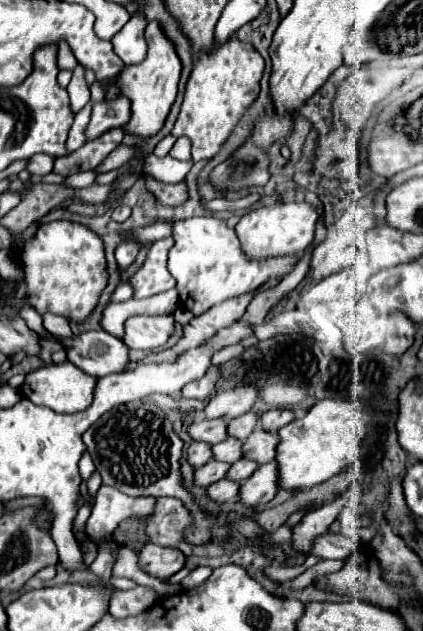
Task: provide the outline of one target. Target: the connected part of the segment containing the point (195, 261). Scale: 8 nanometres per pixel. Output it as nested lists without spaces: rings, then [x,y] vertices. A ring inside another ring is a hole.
[[[216,217],[176,220],[172,237],[174,237],[174,247],[170,249],[168,255],[168,269],[176,279],[180,303],[188,307],[194,315],[202,315],[216,303],[256,291],[274,279],[282,281],[296,269],[298,263],[298,255],[270,257],[258,261],[246,257],[246,253],[242,253],[234,229],[228,227],[224,219]]]

